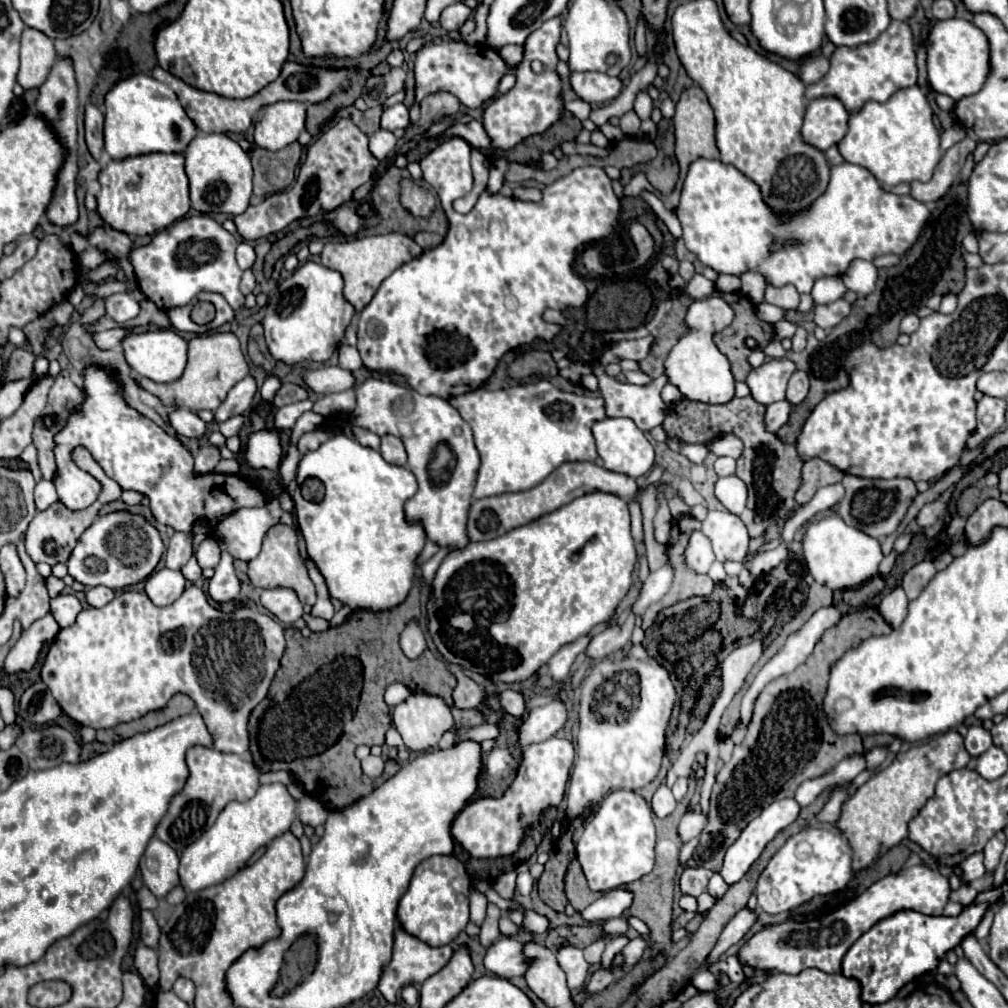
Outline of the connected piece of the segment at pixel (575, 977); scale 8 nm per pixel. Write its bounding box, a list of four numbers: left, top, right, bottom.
[557,947,589,989]

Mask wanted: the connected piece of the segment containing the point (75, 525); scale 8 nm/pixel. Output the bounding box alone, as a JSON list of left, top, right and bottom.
[25,457,121,567]

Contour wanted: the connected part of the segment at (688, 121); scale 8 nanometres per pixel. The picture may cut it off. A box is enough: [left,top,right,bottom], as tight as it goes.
[673,85,721,179]

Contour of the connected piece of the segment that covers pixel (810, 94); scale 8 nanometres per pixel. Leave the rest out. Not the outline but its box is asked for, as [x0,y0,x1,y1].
[805,21,917,113]

